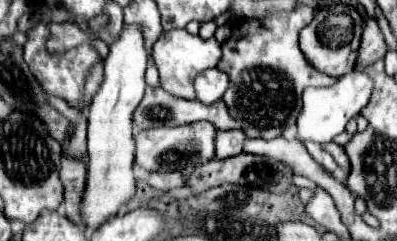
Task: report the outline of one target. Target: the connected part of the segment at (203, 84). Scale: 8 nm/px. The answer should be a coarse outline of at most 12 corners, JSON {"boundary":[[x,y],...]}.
{"boundary":[[220,69],[196,77],[196,99],[206,105],[224,97],[230,79]]}

